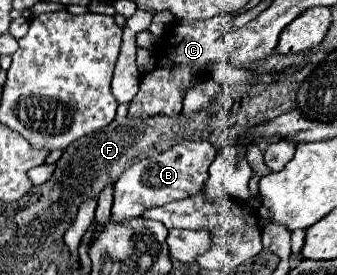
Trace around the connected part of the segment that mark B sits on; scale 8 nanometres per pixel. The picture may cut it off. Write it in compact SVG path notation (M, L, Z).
M183 141L165 153L157 153L149 159L137 161L115 183L115 199L111 207L111 219L123 223L127 219L141 217L151 207L161 207L171 201L195 195L207 181L209 165L215 157L215 149L209 141Z

